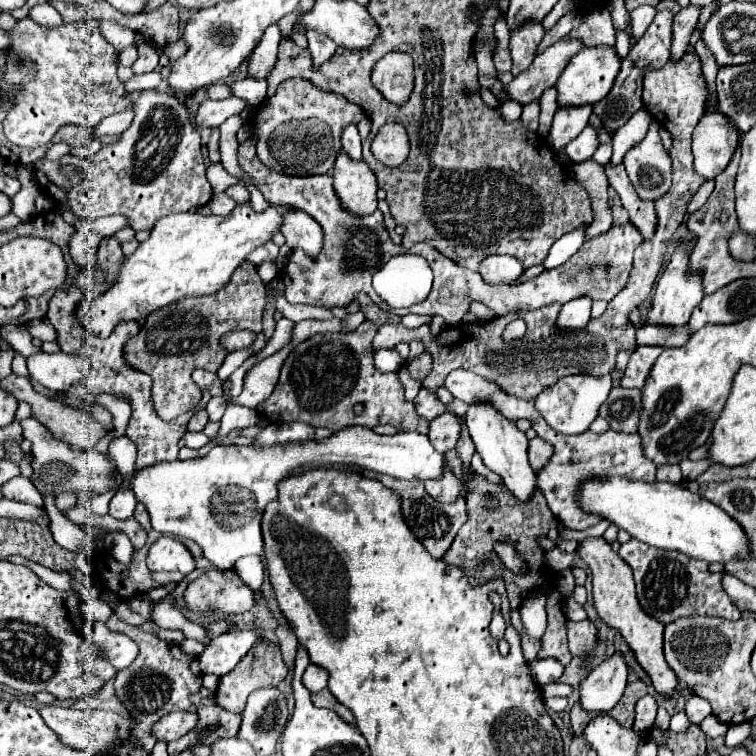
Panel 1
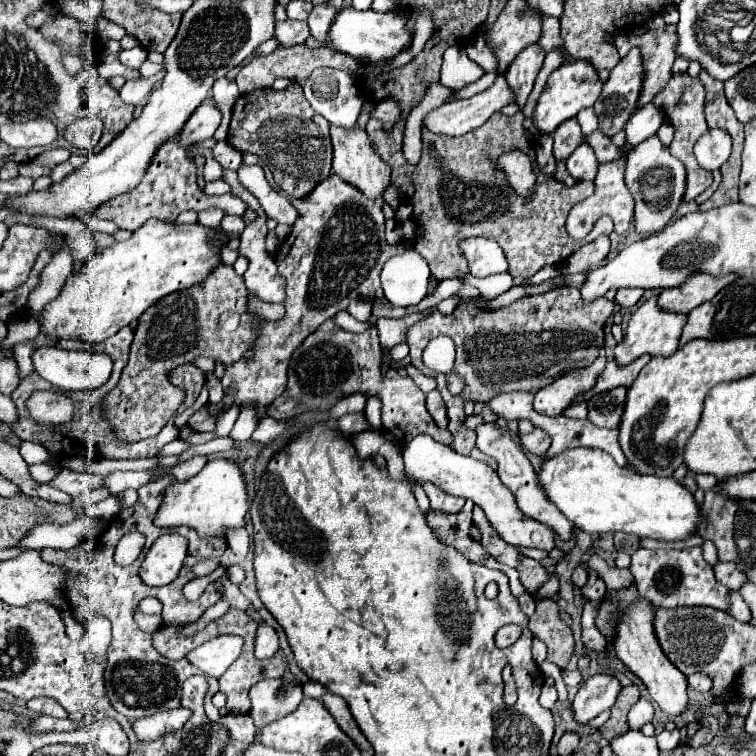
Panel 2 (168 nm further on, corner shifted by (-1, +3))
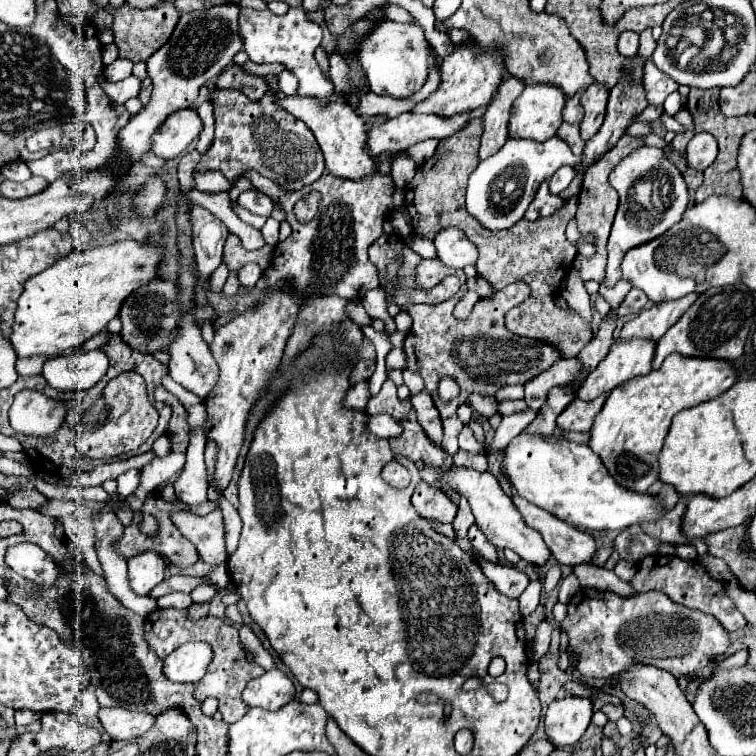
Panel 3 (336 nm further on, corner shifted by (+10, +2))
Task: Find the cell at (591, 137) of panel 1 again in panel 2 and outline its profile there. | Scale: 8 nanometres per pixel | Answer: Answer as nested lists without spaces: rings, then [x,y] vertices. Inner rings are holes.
[[[581,143],[573,155],[567,159],[567,171],[575,181],[593,181],[597,175],[597,157],[593,149]]]

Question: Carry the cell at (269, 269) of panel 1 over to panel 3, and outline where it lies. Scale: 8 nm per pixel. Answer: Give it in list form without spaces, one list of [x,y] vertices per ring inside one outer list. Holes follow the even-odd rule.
[[[222,262],[210,278],[210,289],[215,292],[221,292],[228,276],[229,270],[225,263]]]

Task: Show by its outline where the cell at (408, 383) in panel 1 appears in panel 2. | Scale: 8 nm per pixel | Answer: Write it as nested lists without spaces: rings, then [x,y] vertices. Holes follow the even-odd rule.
[[[413,365],[407,367],[407,373],[409,373],[409,377],[415,381],[415,385],[417,385],[423,393],[429,393],[429,391],[435,389],[435,379],[433,379],[433,377],[427,377],[427,375],[423,375],[423,373],[419,373],[419,369],[415,369]]]

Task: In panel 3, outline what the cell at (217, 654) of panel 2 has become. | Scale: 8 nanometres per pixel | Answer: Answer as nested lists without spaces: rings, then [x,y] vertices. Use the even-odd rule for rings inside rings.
[[[206,642],[182,644],[176,652],[164,658],[164,674],[174,682],[196,682],[206,674],[212,654],[212,646]]]

